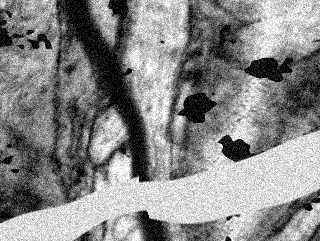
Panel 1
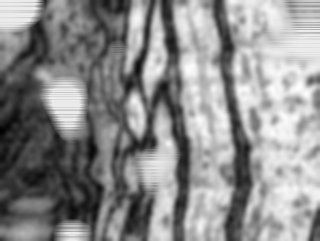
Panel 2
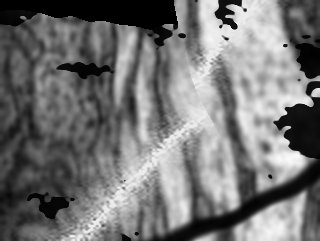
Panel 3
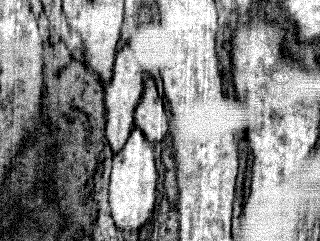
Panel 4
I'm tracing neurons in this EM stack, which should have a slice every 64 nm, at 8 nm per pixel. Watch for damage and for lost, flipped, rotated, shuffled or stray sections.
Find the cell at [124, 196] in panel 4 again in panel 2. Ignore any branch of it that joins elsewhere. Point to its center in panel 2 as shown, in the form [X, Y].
[137, 115]

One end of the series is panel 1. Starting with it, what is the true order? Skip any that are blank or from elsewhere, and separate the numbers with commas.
1, 4, 2, 3

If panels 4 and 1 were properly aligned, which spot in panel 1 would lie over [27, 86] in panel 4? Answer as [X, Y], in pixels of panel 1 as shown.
[33, 78]

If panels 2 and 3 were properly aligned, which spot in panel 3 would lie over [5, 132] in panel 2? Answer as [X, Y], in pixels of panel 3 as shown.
[0, 215]

